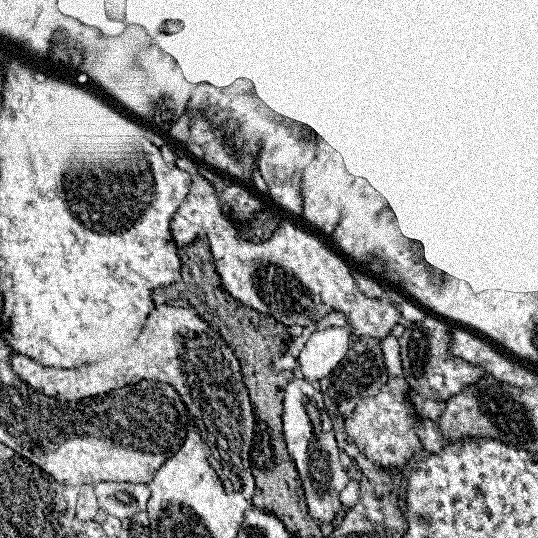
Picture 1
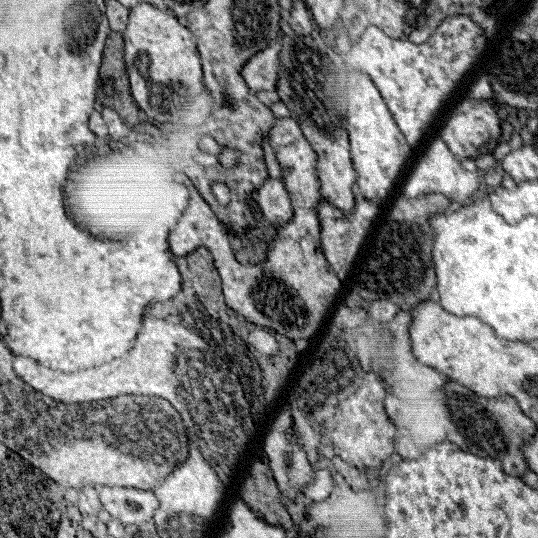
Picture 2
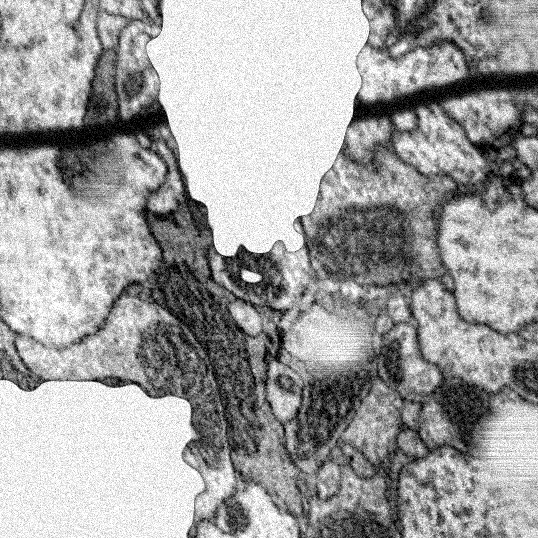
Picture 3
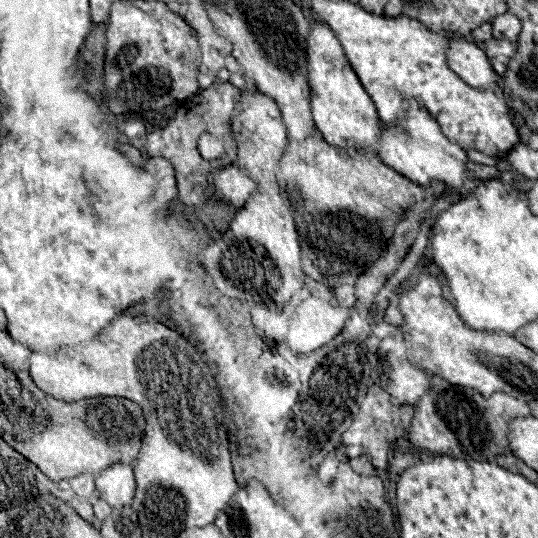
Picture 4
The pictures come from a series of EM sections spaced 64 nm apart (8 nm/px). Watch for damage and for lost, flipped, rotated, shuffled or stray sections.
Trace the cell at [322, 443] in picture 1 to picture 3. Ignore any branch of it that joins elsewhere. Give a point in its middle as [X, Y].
[285, 385]

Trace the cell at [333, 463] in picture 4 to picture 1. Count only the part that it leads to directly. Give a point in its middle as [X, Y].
[350, 496]

